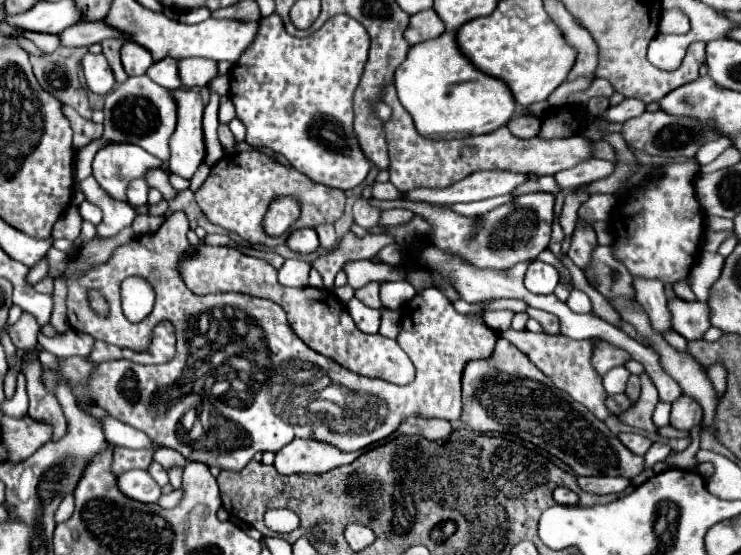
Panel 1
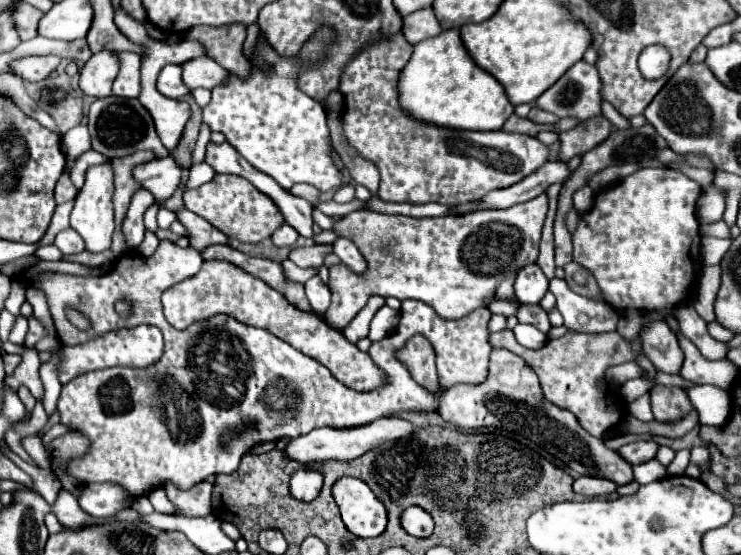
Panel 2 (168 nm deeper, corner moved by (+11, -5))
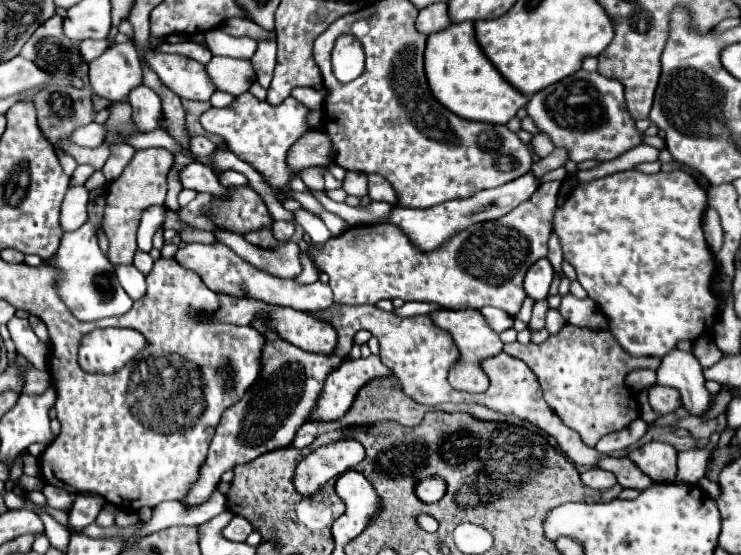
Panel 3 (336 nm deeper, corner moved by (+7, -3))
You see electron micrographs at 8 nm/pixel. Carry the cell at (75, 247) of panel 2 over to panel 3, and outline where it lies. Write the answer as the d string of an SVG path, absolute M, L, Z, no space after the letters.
M69 187L61 207L61 225L65 231L73 231L87 221L89 191L85 187Z

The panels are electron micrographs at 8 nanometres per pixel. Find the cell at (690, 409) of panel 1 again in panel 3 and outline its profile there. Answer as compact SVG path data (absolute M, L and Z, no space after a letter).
M655 385L649 389L649 403L657 413L665 415L665 413L673 413L675 409L681 407L681 395L673 387Z

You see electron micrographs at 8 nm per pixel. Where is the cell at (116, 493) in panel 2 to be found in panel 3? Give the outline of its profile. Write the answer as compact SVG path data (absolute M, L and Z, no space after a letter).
M87 493L77 495L77 501L69 511L69 531L81 533L87 525L91 525L97 513L101 511L103 501L105 499L99 499L99 495L87 495Z

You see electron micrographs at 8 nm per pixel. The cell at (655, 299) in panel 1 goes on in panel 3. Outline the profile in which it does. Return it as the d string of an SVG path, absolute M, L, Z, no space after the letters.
M671 351L657 369L657 383L675 387L681 393L681 407L693 417L703 417L711 405L711 393L705 389L705 377L693 353Z

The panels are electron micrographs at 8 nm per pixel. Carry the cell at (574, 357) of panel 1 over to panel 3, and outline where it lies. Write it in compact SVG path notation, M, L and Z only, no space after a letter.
M565 325L557 335L549 335L541 345L511 343L503 351L529 365L543 389L543 399L553 413L573 431L577 431L587 447L613 431L627 427L637 419L637 397L625 389L625 375L633 369L657 369L661 359L631 359L625 355L609 331L593 331L589 327Z

